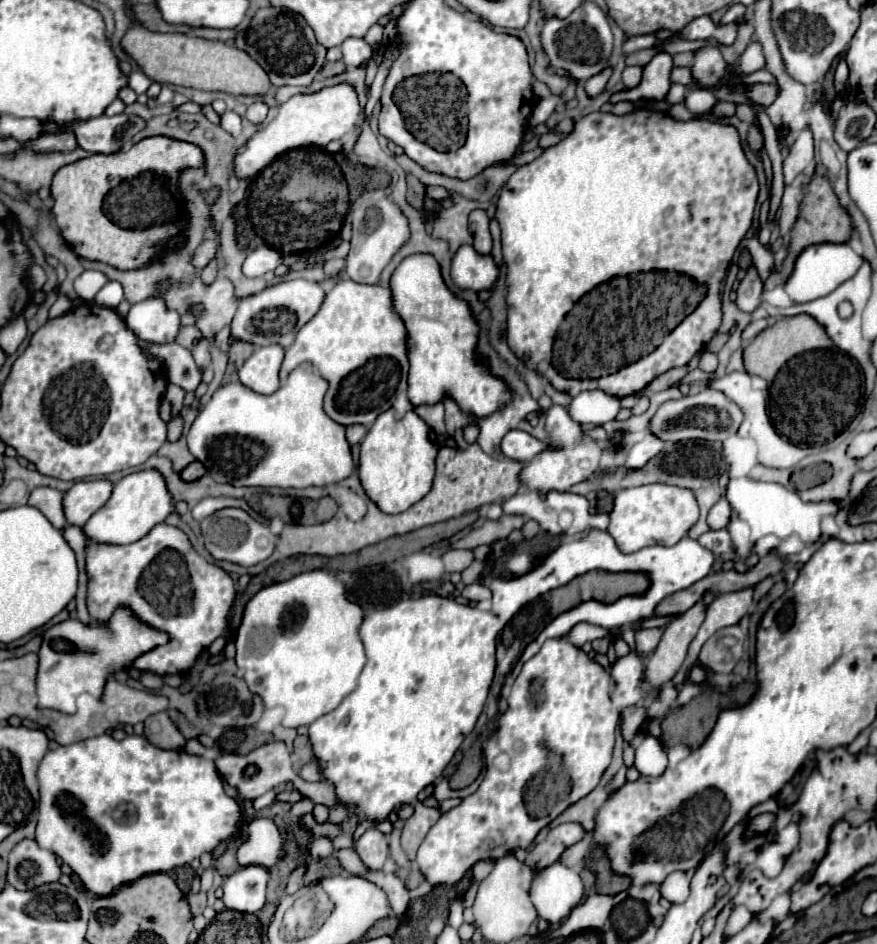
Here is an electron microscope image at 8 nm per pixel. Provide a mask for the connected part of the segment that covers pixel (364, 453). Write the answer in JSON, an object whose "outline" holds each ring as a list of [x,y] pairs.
{"outline":[[[394,409],[380,413],[360,445],[358,475],[366,495],[384,513],[406,511],[430,491],[436,453],[438,447],[428,439],[428,425],[414,411],[408,411],[402,419],[394,419]]]}

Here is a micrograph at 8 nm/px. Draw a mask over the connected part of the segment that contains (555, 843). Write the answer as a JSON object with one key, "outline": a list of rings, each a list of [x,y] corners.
{"outline":[[[562,823],[558,827],[552,827],[544,841],[540,841],[528,849],[524,865],[528,865],[532,871],[546,869],[548,865],[552,865],[560,859],[560,855],[566,847],[578,843],[582,837],[584,837],[584,829],[576,823]]]}

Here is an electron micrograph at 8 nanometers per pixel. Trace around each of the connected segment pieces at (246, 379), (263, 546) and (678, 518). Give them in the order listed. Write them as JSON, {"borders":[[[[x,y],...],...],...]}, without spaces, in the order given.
{"borders":[[[[280,345],[258,347],[238,369],[240,381],[256,393],[270,395],[280,387],[278,369],[284,359],[284,349]]],[[[220,509],[214,515],[206,517],[200,525],[204,545],[210,551],[210,555],[218,561],[230,561],[242,567],[254,567],[264,559],[268,559],[276,547],[276,535],[242,509]]],[[[660,483],[638,485],[616,493],[608,533],[622,553],[634,553],[648,545],[676,545],[698,521],[698,515],[700,509],[690,489]]]]}

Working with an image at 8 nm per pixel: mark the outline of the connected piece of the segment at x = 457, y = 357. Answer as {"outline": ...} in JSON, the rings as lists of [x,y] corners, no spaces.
{"outline":[[[416,253],[412,257],[406,257],[392,273],[390,277],[390,291],[392,291],[392,309],[400,315],[404,321],[406,333],[408,333],[408,361],[410,361],[410,373],[408,373],[408,393],[414,405],[424,403],[436,403],[442,397],[450,395],[456,399],[462,411],[468,411],[476,417],[486,417],[494,413],[496,409],[502,409],[510,399],[512,393],[504,385],[502,379],[494,377],[484,365],[476,361],[476,339],[478,339],[478,325],[470,315],[470,307],[466,301],[456,299],[450,289],[444,285],[438,261],[428,253]]]}

